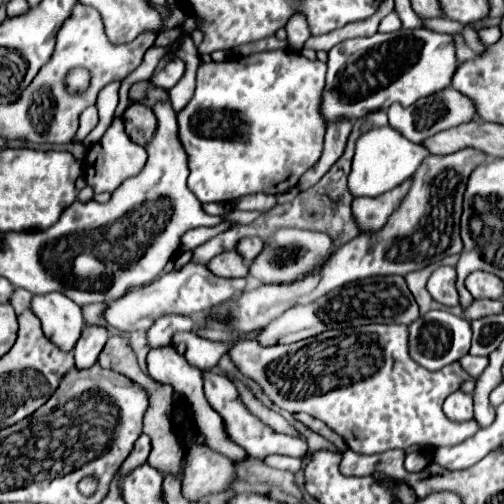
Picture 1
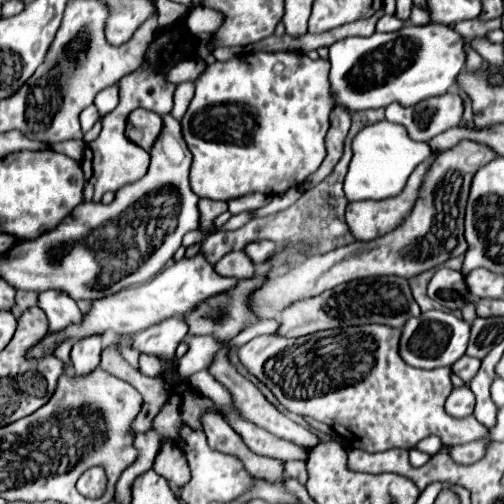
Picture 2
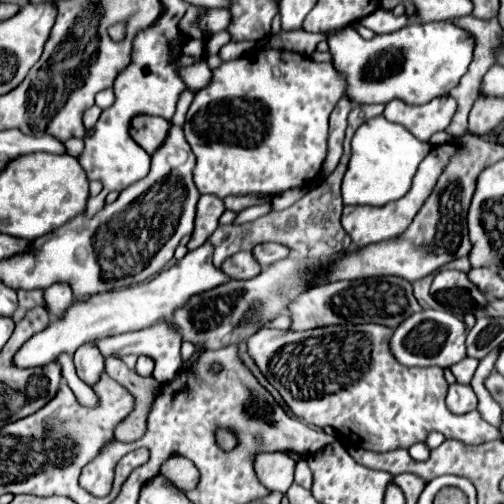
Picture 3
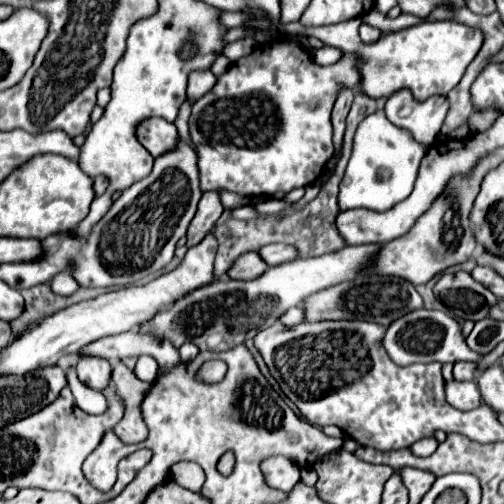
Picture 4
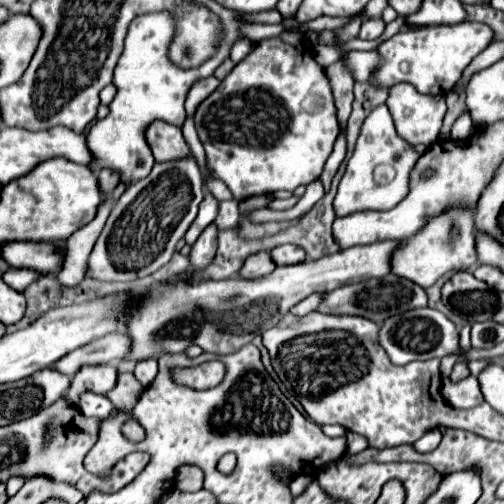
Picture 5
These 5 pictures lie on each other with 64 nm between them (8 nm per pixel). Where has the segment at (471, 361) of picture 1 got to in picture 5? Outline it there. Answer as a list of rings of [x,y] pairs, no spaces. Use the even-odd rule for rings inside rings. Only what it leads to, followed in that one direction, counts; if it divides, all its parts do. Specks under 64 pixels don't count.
[[[458,360],[456,366],[454,366],[454,370],[452,370],[450,380],[452,380],[452,382],[458,382],[458,380],[464,380],[464,378],[468,378],[468,376],[470,376],[468,362],[466,362],[466,360]]]

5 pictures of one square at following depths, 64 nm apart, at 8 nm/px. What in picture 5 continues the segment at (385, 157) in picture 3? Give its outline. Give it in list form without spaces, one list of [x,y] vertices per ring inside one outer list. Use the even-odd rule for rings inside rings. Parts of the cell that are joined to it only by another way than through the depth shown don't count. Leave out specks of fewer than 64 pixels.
[[[382,104],[364,120],[360,128],[360,136],[356,140],[356,148],[352,158],[348,160],[346,174],[340,180],[338,194],[334,198],[336,216],[346,216],[358,210],[390,210],[408,194],[410,172],[420,154],[406,140],[396,136],[392,116],[388,108]]]

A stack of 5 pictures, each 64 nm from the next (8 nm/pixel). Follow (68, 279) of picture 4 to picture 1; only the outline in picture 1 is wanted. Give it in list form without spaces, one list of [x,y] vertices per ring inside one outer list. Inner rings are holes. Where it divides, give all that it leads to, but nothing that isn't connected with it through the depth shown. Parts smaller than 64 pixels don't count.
[[[52,292],[46,296],[34,296],[30,308],[36,316],[40,316],[42,332],[48,340],[66,352],[74,348],[84,328],[82,310],[78,304],[72,304],[72,300],[60,292]]]

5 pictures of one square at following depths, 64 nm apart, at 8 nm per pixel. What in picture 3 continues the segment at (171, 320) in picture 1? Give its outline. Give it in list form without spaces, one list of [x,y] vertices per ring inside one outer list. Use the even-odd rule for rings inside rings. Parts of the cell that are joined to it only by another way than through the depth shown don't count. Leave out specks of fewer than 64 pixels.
[[[158,322],[158,324],[154,324],[150,328],[144,328],[144,330],[138,330],[138,332],[128,332],[128,334],[102,338],[96,344],[98,344],[98,348],[104,356],[118,356],[118,358],[122,358],[126,354],[150,356],[158,364],[158,382],[160,384],[170,382],[180,372],[180,366],[182,366],[182,358],[180,358],[182,336],[180,336],[180,330],[170,322]]]

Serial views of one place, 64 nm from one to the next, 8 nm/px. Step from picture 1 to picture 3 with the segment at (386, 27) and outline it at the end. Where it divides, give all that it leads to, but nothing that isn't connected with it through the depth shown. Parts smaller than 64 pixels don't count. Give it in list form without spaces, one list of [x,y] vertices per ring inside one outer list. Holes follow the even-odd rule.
[[[378,8],[372,14],[362,18],[360,23],[366,24],[376,34],[388,34],[404,28],[408,24],[408,16],[395,16],[391,11]]]

